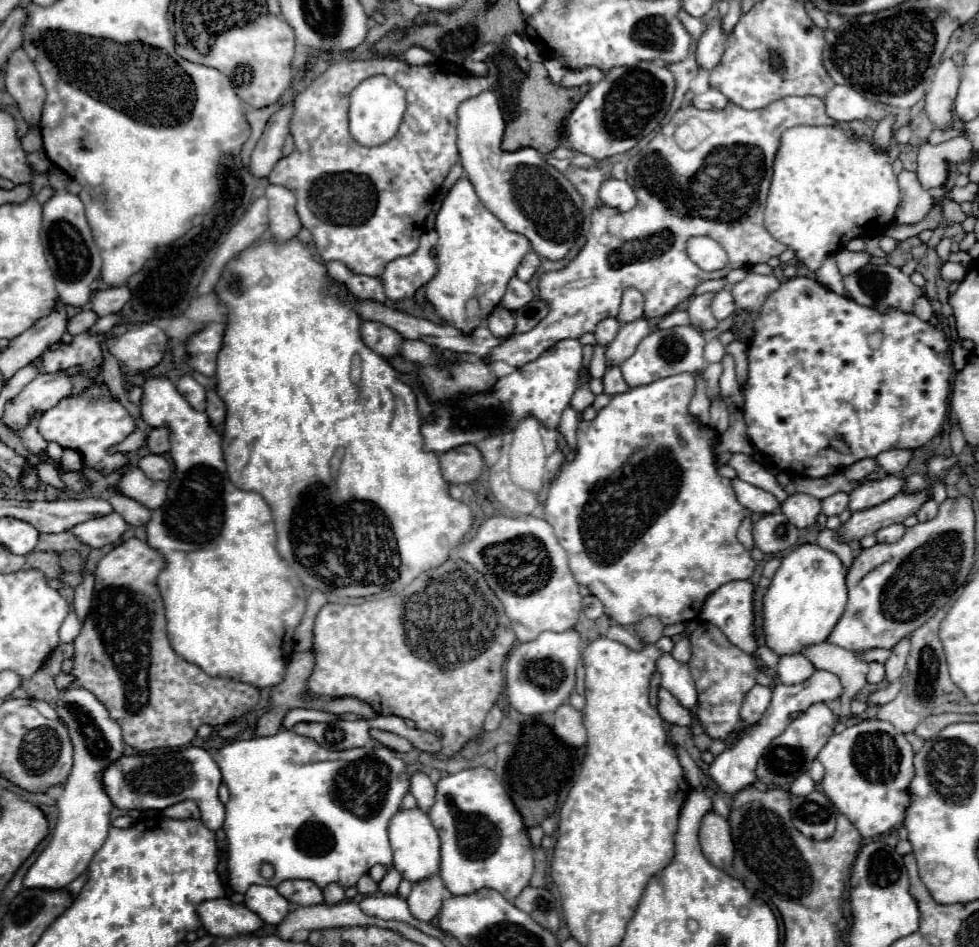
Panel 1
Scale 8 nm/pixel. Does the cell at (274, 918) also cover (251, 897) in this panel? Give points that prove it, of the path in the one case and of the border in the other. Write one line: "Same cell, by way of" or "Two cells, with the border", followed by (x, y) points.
Same cell, by way of (262, 903)

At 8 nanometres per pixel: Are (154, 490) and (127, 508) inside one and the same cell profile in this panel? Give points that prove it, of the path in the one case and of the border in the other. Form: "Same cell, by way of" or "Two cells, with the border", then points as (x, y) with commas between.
Two cells, with the border (117, 489), (118, 492), (127, 497), (132, 497), (135, 501), (139, 501), (139, 503), (152, 510)

